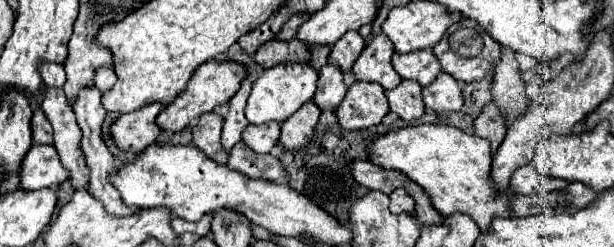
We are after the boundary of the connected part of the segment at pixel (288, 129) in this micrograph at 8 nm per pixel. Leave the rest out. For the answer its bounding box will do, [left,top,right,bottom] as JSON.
[279,102,321,152]

